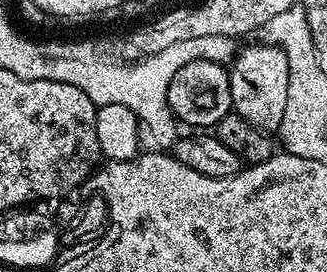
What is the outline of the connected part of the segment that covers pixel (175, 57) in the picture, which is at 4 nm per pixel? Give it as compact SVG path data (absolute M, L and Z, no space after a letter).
M232 35L187 37L187 41L178 41L168 49L163 49L163 53L145 55L137 61L137 71L129 71L129 75L121 75L117 67L105 67L105 63L97 63L97 71L89 71L89 75L85 75L85 87L89 87L91 101L98 107L108 103L129 106L143 124L144 130L149 130L150 137L161 146L158 148L169 149L179 138L179 123L170 110L168 99L171 73L182 69L188 62L200 59L231 61L236 58L238 50L238 40Z

